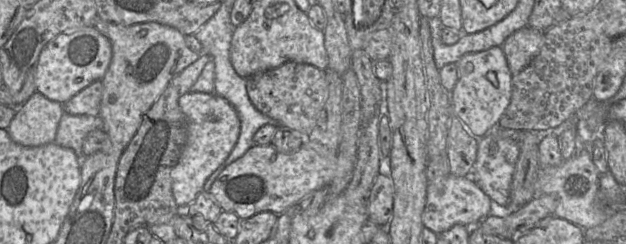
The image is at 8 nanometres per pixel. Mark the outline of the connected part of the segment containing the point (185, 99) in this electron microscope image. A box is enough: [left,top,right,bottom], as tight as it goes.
[171,92,240,207]

